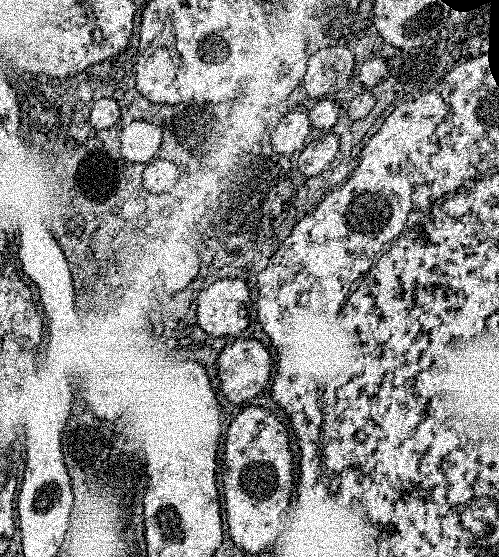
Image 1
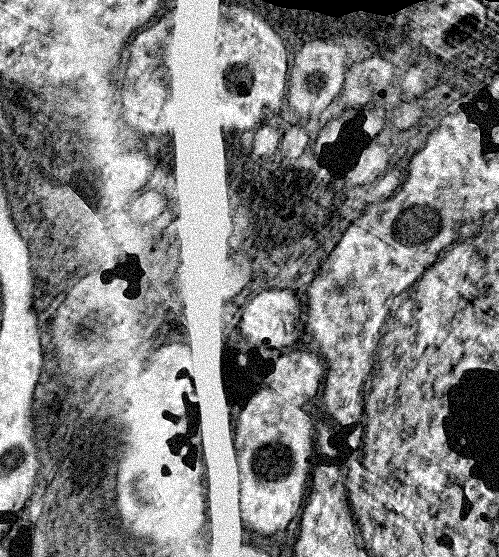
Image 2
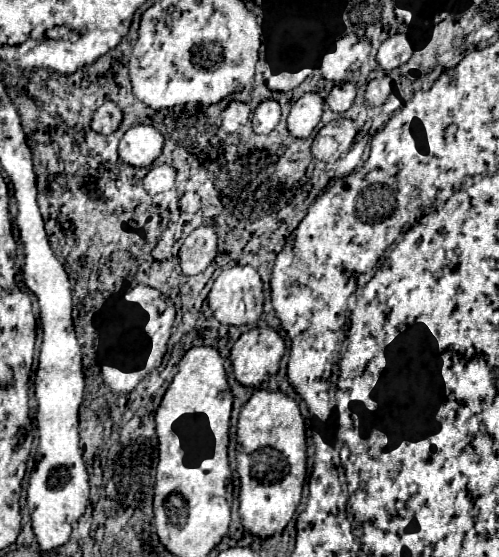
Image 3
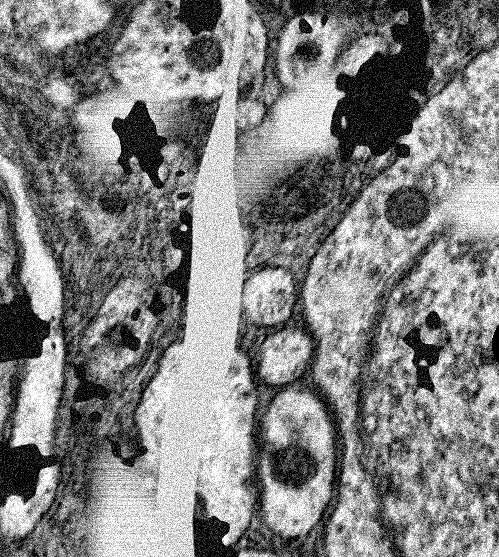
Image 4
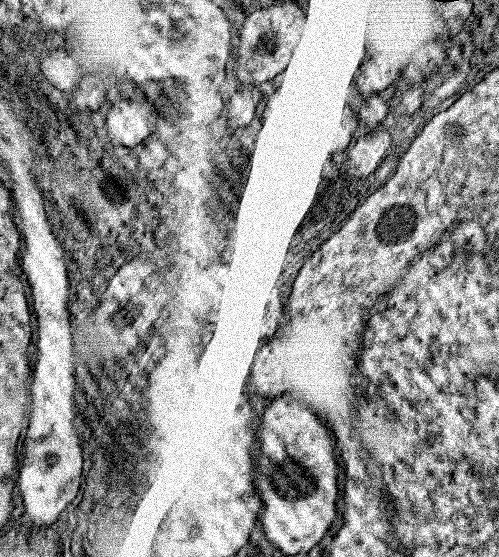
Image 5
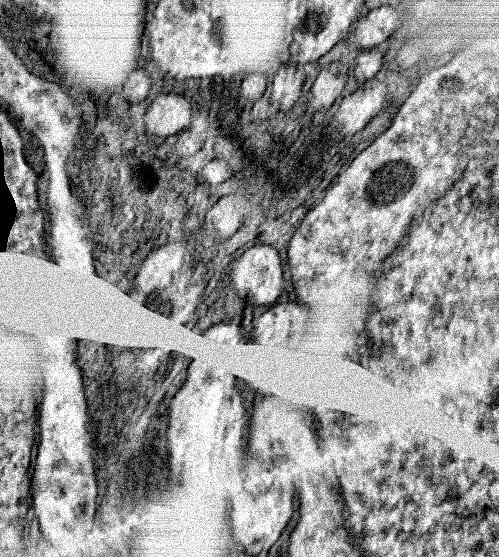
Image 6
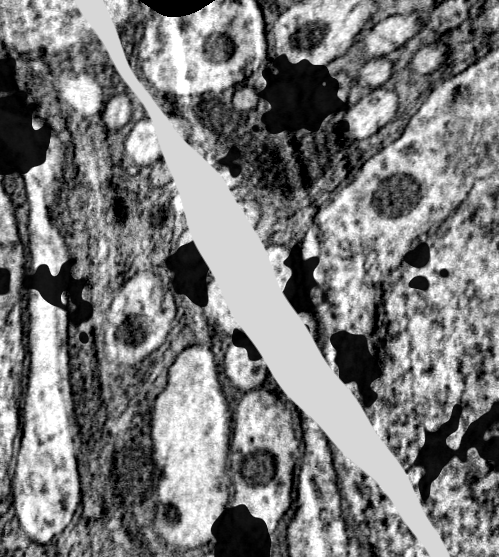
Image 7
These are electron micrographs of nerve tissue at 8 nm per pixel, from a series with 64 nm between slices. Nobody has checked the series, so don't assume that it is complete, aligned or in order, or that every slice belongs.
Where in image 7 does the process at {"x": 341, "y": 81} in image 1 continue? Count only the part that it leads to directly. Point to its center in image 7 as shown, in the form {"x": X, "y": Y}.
{"x": 393, "y": 33}

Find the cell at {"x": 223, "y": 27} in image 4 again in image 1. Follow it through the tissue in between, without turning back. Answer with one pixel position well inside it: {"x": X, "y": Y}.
{"x": 201, "y": 42}

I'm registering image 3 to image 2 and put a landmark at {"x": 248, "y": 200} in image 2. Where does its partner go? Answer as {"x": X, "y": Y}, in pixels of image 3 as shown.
{"x": 212, "y": 178}

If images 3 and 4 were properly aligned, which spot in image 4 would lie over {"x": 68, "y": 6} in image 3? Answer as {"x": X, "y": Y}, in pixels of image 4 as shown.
{"x": 28, "y": 2}

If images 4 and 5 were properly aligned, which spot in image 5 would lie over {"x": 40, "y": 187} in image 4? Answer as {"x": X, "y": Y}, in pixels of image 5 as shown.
{"x": 38, "y": 173}

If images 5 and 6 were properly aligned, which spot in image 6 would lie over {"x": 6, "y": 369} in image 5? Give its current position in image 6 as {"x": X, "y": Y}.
{"x": 11, "y": 406}

